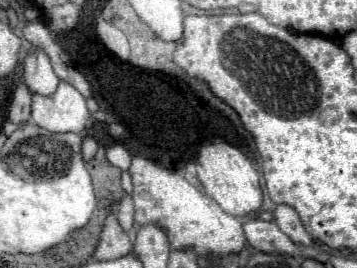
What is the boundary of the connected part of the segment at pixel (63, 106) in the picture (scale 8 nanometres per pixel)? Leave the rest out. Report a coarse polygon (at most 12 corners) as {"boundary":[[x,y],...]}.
{"boundary":[[66,81],[32,95],[32,123],[50,133],[82,133],[86,99]]}

